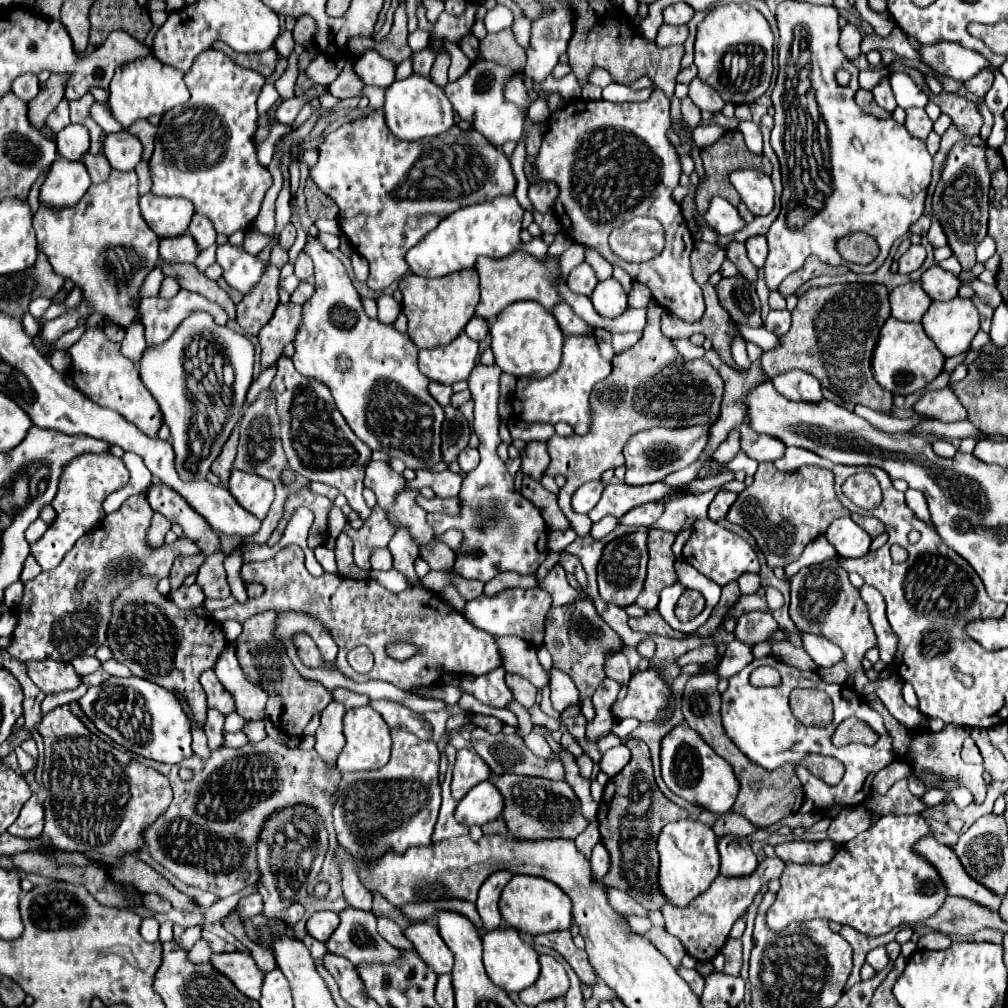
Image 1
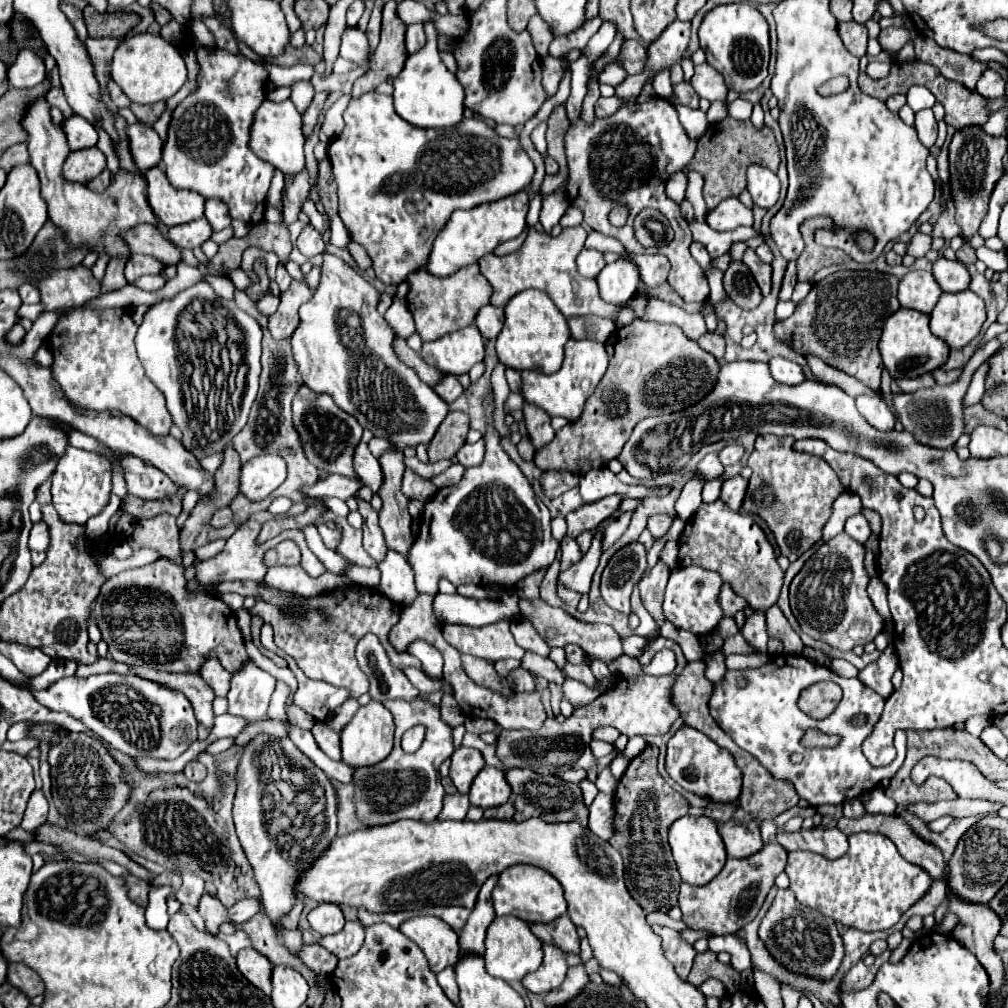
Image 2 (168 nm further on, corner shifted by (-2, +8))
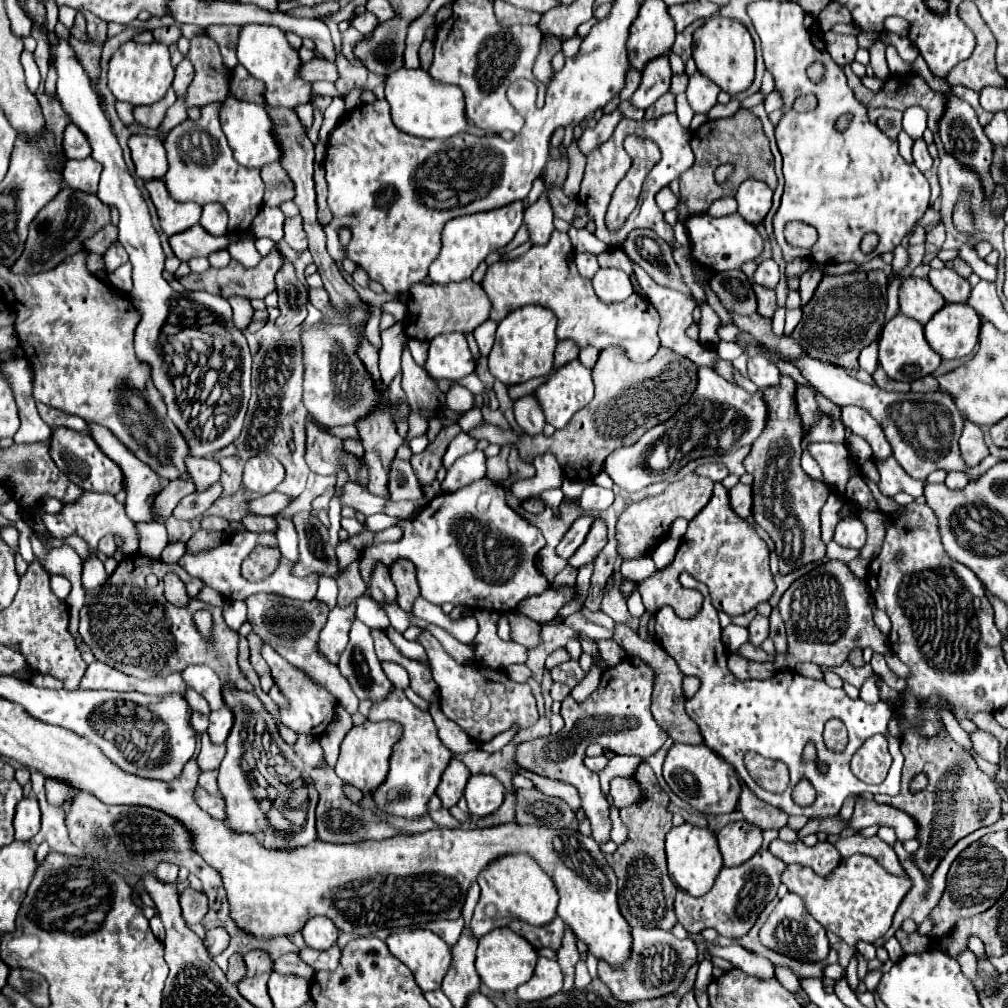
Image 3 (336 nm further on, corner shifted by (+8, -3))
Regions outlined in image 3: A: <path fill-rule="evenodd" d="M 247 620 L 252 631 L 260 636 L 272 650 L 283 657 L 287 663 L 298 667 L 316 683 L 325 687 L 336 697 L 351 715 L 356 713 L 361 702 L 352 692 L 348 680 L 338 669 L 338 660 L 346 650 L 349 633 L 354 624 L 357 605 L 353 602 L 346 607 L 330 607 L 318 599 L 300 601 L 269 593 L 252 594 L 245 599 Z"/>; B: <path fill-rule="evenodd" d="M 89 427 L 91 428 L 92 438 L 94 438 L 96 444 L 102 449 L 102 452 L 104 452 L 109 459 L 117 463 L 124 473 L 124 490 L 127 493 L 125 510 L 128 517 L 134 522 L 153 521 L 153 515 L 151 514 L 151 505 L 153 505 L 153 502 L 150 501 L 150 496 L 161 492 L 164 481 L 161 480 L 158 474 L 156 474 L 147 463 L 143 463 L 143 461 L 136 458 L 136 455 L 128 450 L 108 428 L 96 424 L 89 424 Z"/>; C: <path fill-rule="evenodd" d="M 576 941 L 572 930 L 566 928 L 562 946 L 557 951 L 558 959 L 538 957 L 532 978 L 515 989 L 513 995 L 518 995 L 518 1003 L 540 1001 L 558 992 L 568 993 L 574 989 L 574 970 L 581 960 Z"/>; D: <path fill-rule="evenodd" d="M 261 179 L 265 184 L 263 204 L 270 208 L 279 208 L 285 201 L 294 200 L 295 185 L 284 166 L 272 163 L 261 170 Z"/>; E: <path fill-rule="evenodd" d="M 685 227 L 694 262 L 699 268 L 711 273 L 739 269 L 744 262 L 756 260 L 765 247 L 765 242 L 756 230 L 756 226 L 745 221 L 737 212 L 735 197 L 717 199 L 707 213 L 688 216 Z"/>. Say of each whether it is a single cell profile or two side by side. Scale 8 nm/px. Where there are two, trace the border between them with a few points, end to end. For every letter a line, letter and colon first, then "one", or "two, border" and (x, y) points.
A: two, border (330, 611), (327, 614), (326, 622), (319, 631), (317, 644), (319, 651), (336, 664)
B: one
C: two, border (557, 960), (562, 974), (561, 991)
D: one
E: two, border (737, 212), (719, 217), (707, 214)

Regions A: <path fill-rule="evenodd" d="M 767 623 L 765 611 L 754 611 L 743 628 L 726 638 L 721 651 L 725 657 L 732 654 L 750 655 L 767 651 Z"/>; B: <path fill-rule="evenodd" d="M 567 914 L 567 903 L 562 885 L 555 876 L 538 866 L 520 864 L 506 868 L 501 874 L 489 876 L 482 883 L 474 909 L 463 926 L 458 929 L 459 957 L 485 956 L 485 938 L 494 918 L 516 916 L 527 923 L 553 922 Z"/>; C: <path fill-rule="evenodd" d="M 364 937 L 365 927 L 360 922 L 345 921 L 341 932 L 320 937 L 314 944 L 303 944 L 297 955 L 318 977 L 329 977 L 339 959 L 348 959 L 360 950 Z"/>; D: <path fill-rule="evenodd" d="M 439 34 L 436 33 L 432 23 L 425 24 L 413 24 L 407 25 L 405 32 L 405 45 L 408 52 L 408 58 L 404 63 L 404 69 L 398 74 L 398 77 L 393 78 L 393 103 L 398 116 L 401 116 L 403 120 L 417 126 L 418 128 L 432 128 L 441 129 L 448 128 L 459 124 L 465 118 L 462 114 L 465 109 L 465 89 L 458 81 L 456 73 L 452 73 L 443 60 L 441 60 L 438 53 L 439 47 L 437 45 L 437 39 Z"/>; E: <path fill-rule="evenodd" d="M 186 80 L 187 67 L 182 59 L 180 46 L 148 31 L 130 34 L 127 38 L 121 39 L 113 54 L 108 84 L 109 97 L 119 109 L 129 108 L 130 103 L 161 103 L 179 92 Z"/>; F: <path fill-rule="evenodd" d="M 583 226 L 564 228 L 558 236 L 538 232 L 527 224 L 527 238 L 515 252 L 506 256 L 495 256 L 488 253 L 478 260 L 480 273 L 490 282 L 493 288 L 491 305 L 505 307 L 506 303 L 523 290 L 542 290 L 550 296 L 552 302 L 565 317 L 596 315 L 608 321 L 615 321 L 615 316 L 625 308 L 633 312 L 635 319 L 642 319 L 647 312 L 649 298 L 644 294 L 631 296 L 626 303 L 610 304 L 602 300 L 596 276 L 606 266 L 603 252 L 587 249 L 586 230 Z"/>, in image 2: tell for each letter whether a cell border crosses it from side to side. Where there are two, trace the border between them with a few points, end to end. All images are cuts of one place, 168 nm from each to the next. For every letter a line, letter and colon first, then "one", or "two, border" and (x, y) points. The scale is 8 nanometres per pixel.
A: two, border (740, 631), (748, 642), (757, 652)
B: two, border (497, 875), (490, 895), (491, 904), (496, 916)
C: two, border (317, 942), (328, 950), (339, 958)
D: two, border (423, 24), (426, 41), (420, 49), (409, 55)
E: two, border (110, 79), (122, 90), (131, 102)
F: two, border (584, 246), (576, 256), (577, 271), (581, 275), (595, 279)

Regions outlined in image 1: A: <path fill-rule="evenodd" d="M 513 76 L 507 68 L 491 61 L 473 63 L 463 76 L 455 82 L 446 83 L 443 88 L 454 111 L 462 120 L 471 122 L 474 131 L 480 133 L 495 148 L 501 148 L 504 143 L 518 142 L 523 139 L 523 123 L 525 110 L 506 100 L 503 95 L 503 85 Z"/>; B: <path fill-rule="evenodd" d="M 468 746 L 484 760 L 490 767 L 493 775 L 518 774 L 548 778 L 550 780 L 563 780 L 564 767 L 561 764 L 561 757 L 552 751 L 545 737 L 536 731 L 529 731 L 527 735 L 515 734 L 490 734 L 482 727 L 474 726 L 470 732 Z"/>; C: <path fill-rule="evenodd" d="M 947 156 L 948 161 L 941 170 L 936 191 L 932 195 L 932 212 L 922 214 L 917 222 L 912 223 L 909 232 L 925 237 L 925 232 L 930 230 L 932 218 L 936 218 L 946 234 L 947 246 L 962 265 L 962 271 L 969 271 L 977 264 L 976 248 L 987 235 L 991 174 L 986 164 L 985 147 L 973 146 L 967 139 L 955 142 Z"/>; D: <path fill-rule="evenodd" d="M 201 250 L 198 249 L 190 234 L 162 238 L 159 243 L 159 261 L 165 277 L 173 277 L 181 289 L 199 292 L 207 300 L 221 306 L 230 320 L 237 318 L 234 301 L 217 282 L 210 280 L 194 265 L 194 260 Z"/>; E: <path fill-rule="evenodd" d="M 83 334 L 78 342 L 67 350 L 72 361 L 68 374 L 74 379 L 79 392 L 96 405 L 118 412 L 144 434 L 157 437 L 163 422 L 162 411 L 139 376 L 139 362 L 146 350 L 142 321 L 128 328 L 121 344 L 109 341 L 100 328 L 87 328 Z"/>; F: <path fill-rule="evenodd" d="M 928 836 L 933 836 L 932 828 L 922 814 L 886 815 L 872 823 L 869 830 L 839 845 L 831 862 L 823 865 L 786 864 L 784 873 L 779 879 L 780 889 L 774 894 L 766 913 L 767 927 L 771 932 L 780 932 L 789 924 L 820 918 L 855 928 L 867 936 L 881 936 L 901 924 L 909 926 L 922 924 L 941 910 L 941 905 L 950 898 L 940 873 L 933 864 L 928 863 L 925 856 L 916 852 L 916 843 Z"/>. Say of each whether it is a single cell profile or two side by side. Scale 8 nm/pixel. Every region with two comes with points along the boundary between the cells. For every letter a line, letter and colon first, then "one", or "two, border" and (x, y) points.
A: one
B: two, border (523, 736), (522, 739), (525, 745), (540, 758), (547, 760), (554, 752)
C: one
D: two, border (160, 263), (176, 262), (192, 263)
E: two, border (120, 344), (120, 351), (138, 367)
F: one

